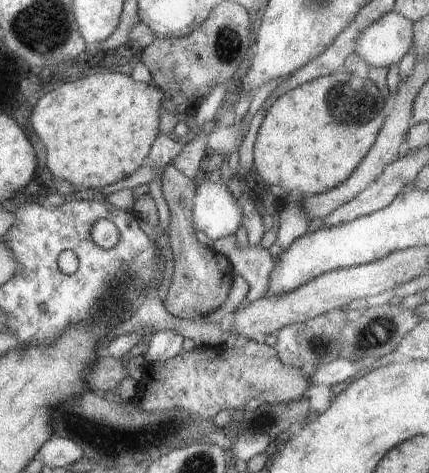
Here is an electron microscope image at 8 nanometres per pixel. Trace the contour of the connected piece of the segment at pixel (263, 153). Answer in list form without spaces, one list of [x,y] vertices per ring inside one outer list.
[[[343,70],[289,89],[265,111],[253,143],[252,173],[275,190],[302,196],[324,193],[356,169],[372,147],[387,107],[370,79]]]

